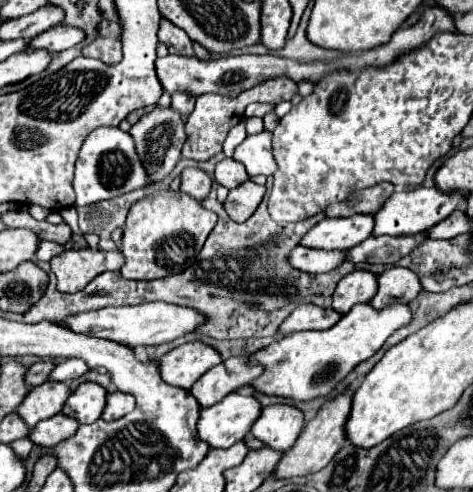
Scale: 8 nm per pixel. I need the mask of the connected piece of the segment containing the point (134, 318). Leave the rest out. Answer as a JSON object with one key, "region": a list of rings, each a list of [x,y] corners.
{"region":[[[150,302],[150,304],[138,304],[138,306],[110,306],[102,310],[92,312],[80,312],[76,316],[66,316],[64,324],[66,328],[72,328],[72,332],[120,342],[122,346],[136,348],[136,346],[152,346],[152,344],[164,344],[170,342],[182,334],[194,332],[196,326],[204,322],[204,316],[200,316],[192,308],[176,306],[176,304],[164,304],[164,302]]]}

